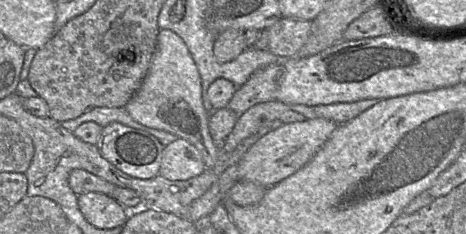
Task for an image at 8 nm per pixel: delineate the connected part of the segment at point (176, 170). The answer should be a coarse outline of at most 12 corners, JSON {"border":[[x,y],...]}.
{"border":[[177,138],[164,147],[159,174],[169,180],[200,175],[197,148]]}

